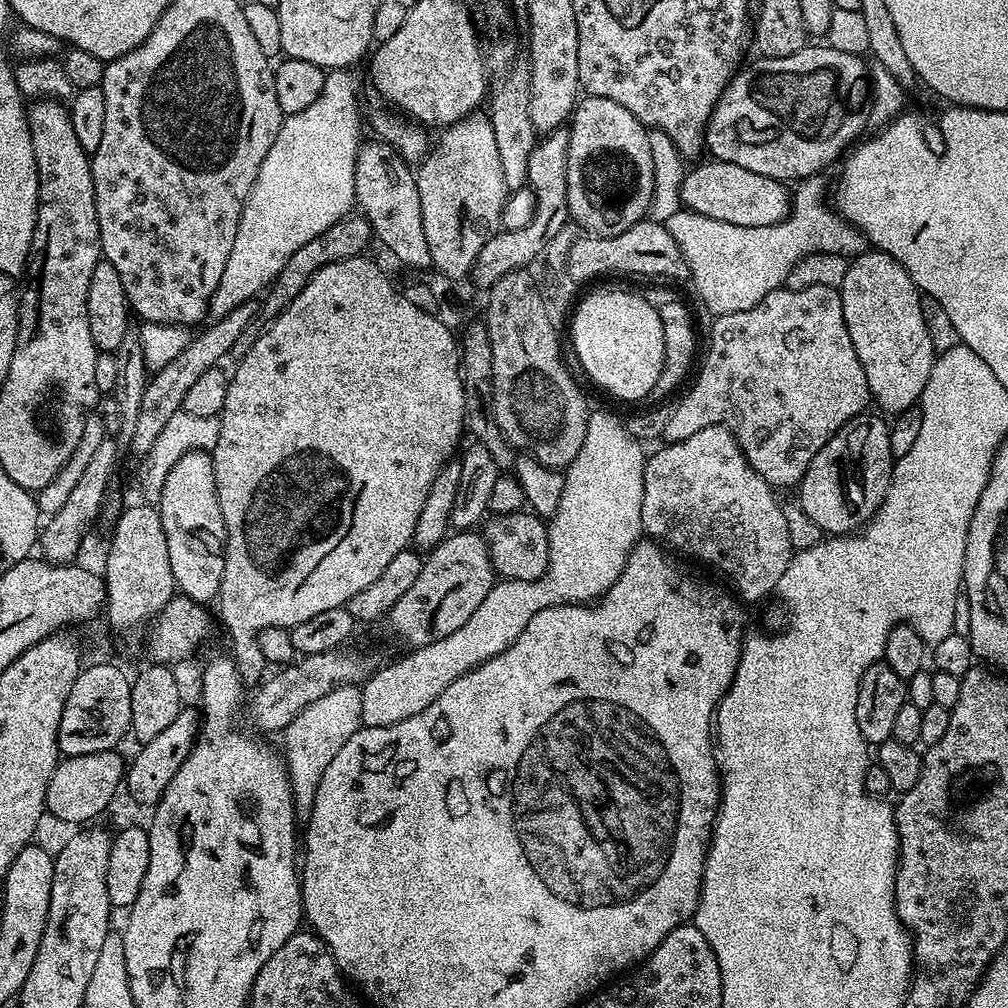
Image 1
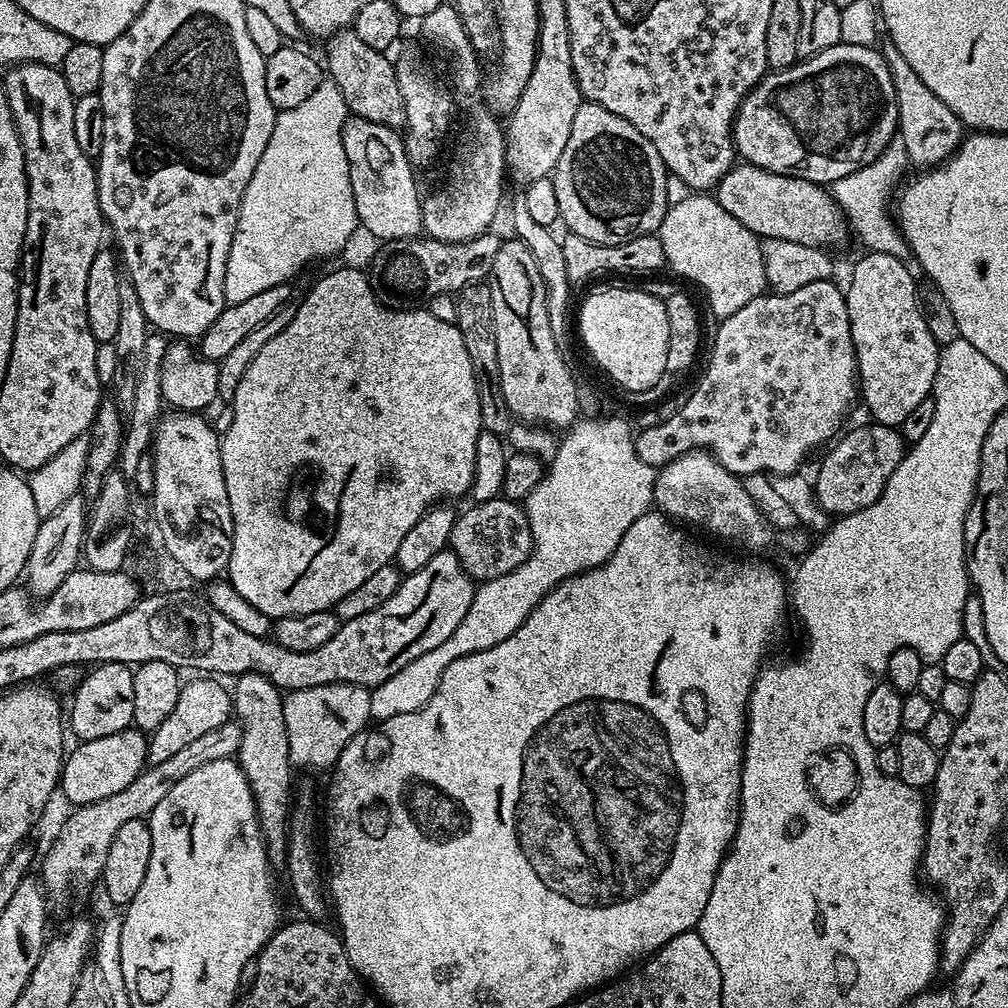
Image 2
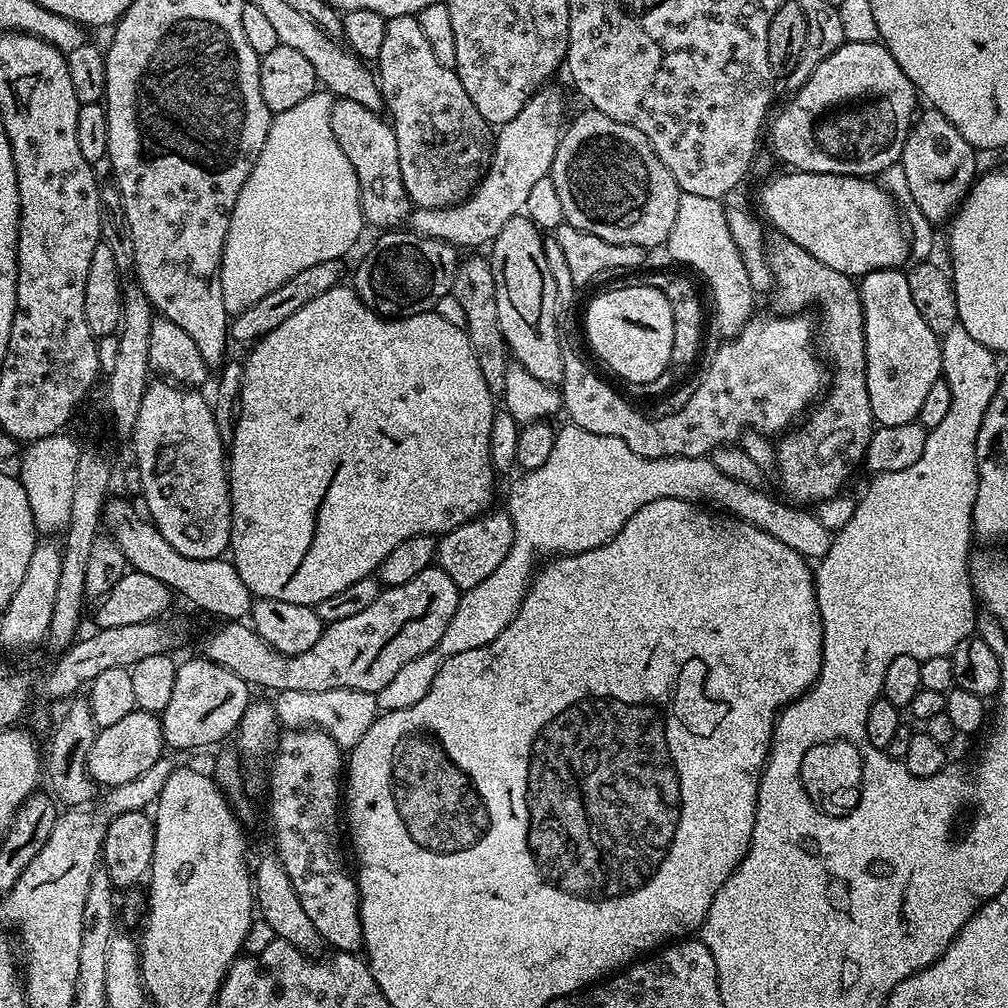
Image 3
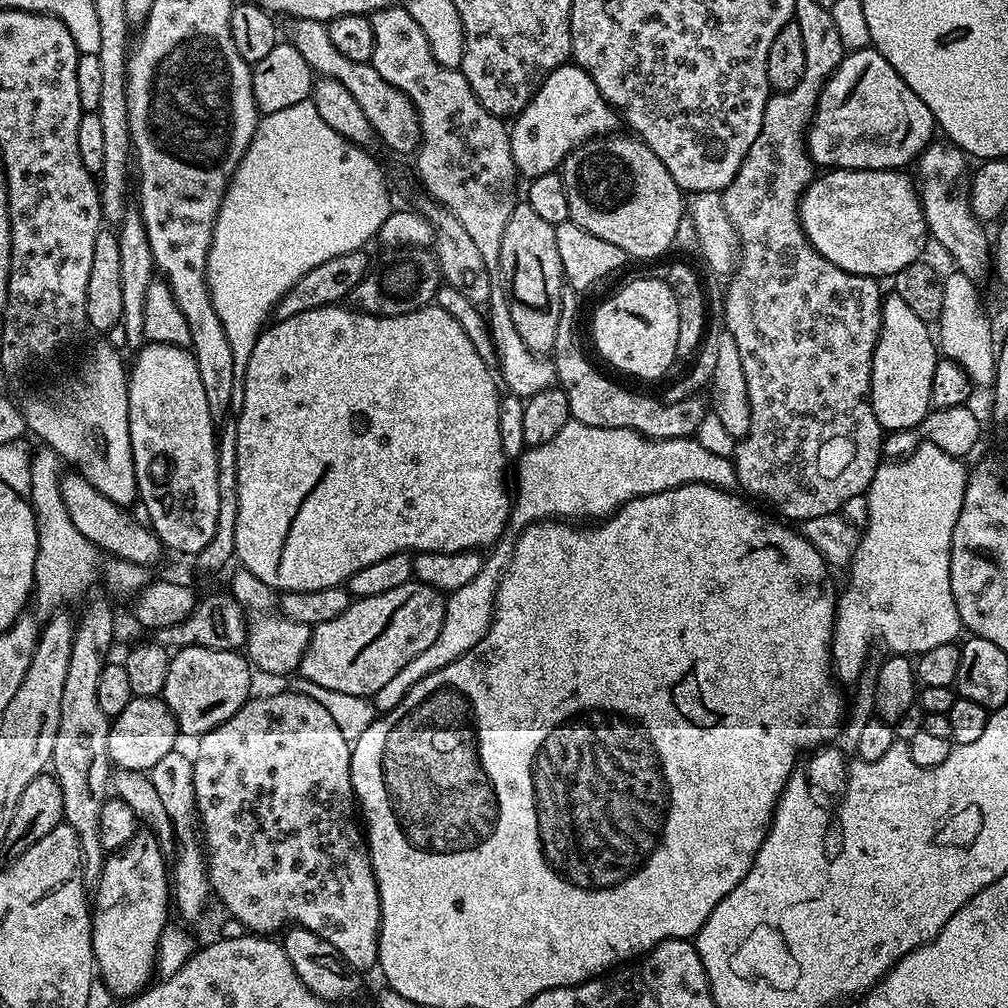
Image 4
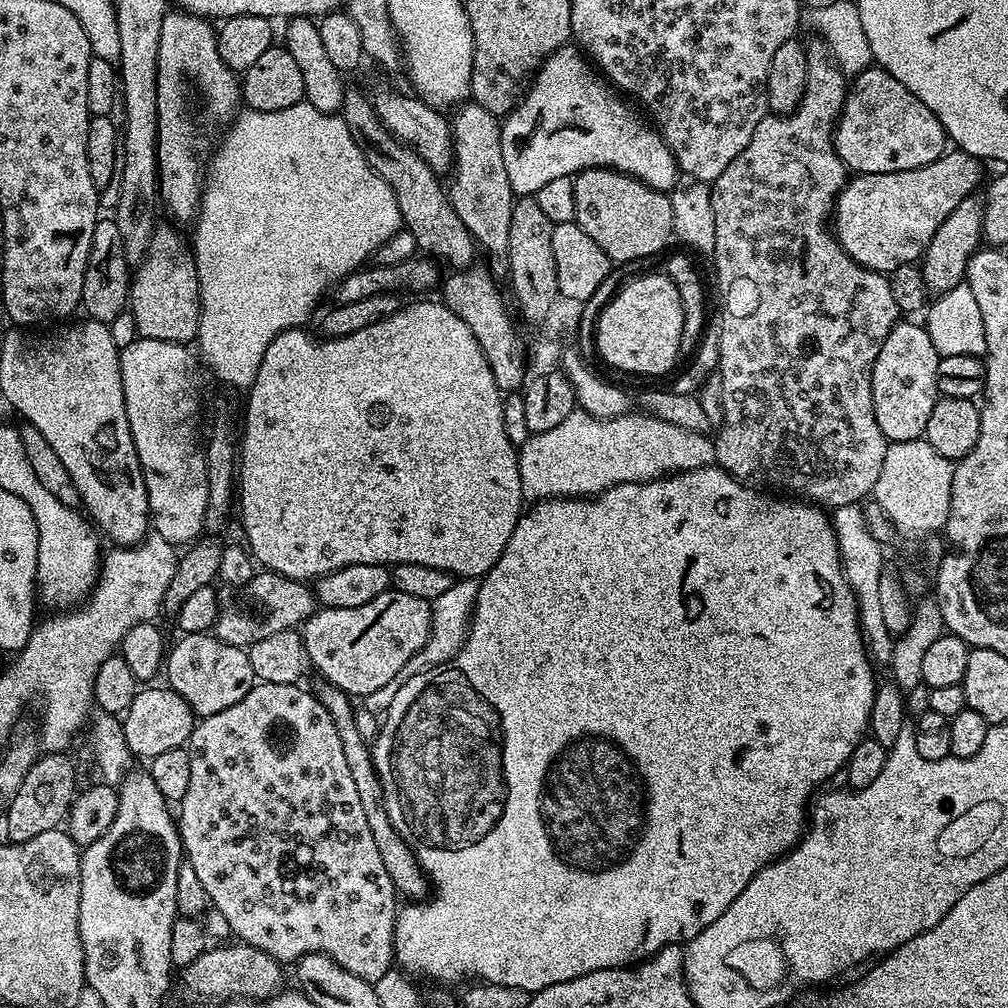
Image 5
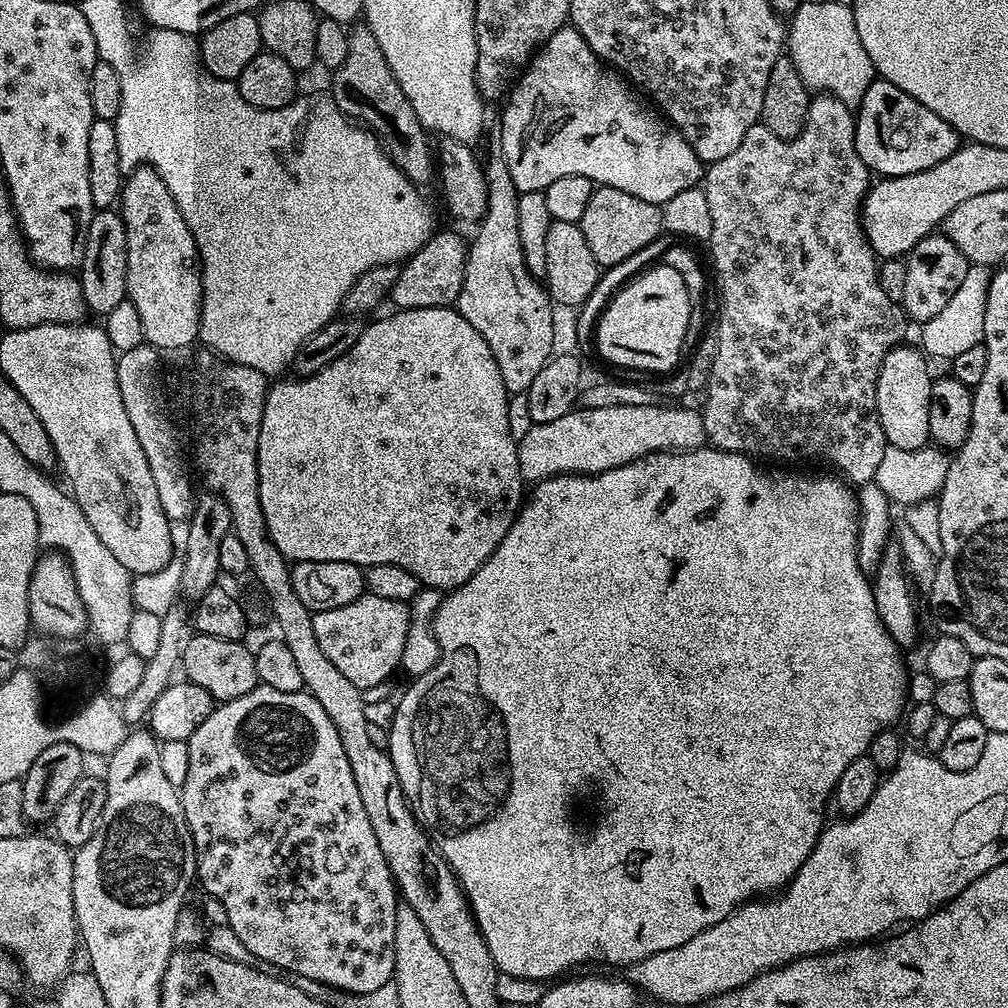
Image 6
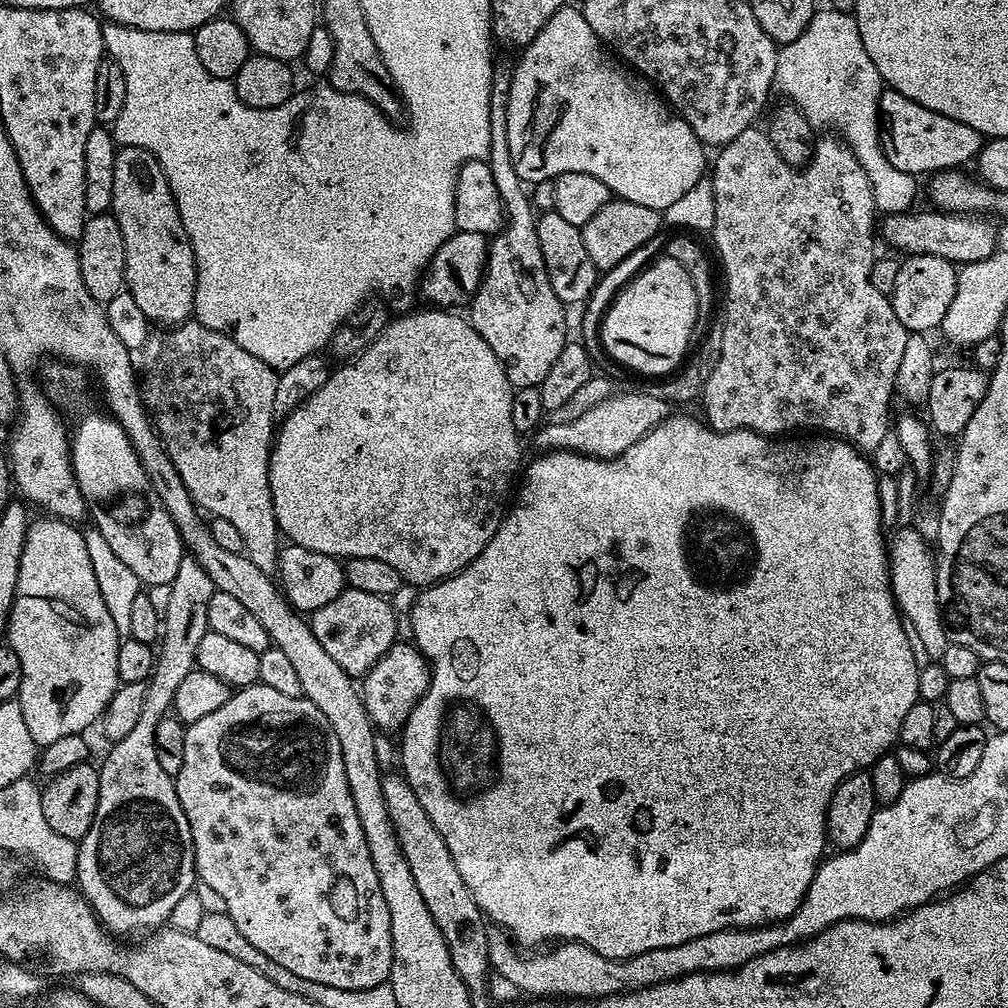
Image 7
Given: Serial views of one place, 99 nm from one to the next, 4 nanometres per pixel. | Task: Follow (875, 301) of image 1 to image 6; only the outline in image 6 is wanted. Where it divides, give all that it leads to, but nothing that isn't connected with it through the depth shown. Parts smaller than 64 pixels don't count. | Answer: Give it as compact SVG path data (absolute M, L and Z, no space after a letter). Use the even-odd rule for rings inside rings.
M897 346L886 354L878 374L876 387L876 405L878 406L878 422L882 422L882 430L891 447L898 450L918 450L929 447L932 435L930 434L930 394L932 393L933 373L928 373L929 361L919 347L904 348Z

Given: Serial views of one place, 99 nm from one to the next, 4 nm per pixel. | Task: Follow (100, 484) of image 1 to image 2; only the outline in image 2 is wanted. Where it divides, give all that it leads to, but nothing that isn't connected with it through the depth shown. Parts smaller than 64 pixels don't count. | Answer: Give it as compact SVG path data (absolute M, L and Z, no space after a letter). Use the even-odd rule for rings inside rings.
M77 494L62 502L54 514L41 519L38 534L34 534L34 546L30 546L26 569L26 588L33 597L43 598L54 594L54 590L66 582L68 575L76 571L84 551L84 528L88 525L89 509L85 497Z

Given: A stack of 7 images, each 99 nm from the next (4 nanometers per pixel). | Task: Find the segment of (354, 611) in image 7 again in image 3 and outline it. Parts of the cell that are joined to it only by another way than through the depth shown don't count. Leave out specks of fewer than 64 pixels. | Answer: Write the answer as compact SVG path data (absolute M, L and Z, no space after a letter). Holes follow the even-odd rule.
M430 567L422 570L422 574L417 574L415 578L410 578L410 582L402 582L402 586L394 586L393 588L384 588L378 598L374 598L373 604L366 606L366 610L354 614L351 618L342 618L342 622L334 622L327 625L322 634L322 638L318 638L318 642L314 642L314 646L310 646L310 650L305 650L303 654L297 656L283 656L278 650L274 650L266 642L262 642L262 638L251 626L244 622L224 622L216 628L204 640L203 659L218 662L218 666L226 666L226 670L230 670L234 674L238 674L238 678L242 678L249 686L256 684L260 688L273 688L273 693L280 693L286 690L300 691L326 691L338 690L339 688L349 688L350 690L366 691L377 693L382 690L382 686L386 686L386 682L390 682L390 678L394 678L394 674L398 674L398 670L402 670L402 666L406 666L406 662L414 662L414 658L418 658L422 654L432 651L432 648L440 641L442 634L446 634L446 626L450 626L450 618L454 618L454 610L458 610L458 602L462 595L462 590L450 578L450 574L446 574L438 567Z

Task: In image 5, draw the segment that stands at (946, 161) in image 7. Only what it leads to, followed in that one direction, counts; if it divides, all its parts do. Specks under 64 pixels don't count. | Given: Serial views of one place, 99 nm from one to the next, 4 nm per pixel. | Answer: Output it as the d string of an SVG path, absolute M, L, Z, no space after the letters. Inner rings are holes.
M879 66L856 74L854 82L856 88L855 84L849 87L832 134L832 144L845 169L860 174L890 174L926 166L944 155L946 137L942 122L934 118L922 101L914 98L911 88L902 86L898 78Z

